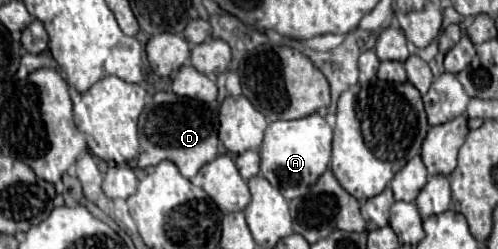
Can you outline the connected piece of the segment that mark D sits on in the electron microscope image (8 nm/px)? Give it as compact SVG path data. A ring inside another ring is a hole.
M159 91L155 93L153 101L149 101L139 117L139 167L145 169L149 165L157 165L161 161L171 161L177 165L183 177L193 179L197 171L213 161L217 157L217 147L219 147L219 121L213 115L211 107L195 107L197 101L177 97L173 93ZM163 95L167 99L163 101Z

